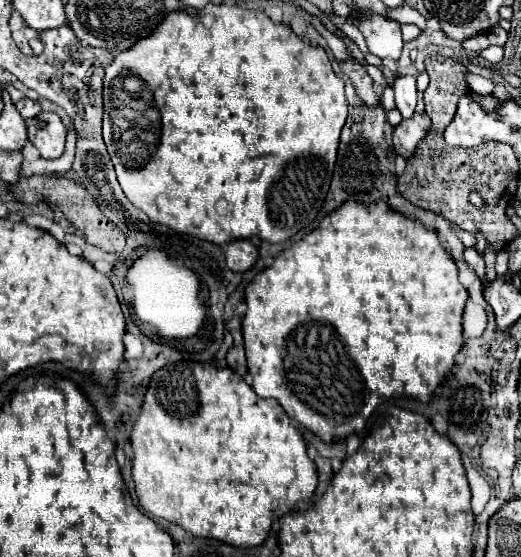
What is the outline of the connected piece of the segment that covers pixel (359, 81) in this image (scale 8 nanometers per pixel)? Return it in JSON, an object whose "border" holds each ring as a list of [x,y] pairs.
{"border":[[[348,59],[348,61],[338,61],[340,69],[350,77],[356,93],[360,95],[360,99],[364,101],[364,105],[378,105],[378,97],[374,93],[374,83],[365,71],[364,67],[356,61],[356,59]]]}

